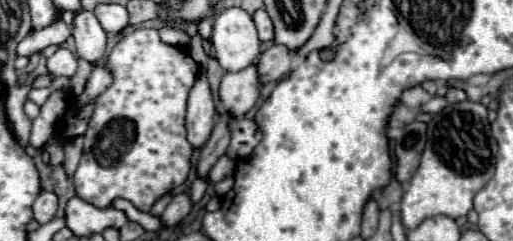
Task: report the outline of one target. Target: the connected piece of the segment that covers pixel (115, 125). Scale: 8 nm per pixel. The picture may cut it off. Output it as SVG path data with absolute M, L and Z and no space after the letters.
M128 30L110 52L106 66L114 74L112 86L96 98L96 108L84 134L82 160L72 176L76 196L96 208L112 208L116 198L130 200L140 212L150 212L152 204L172 188L180 186L190 170L192 144L186 138L186 100L200 72L196 62L180 46L160 42L158 30Z

